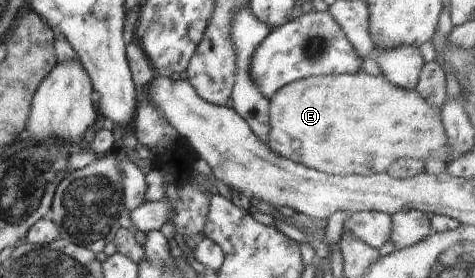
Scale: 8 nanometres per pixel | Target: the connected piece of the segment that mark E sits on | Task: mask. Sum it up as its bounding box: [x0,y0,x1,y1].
[268,71,450,176]

